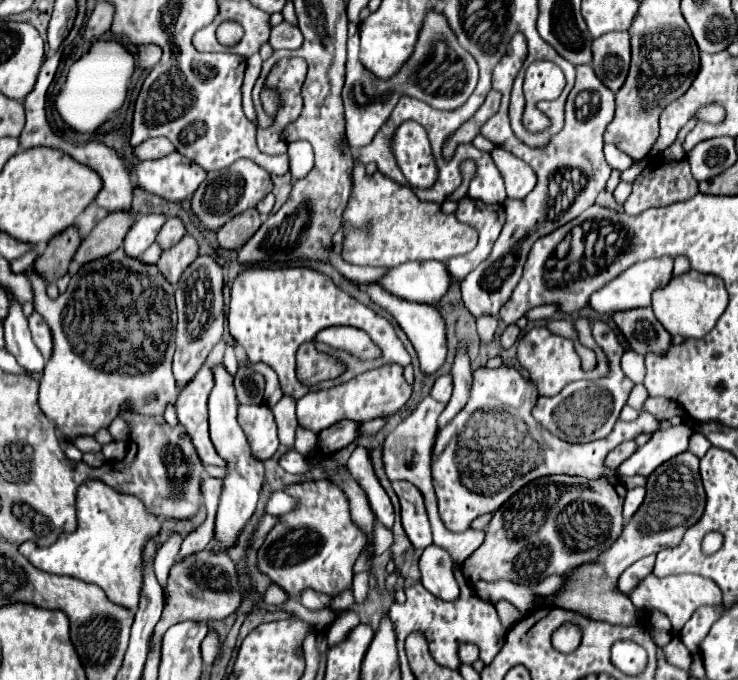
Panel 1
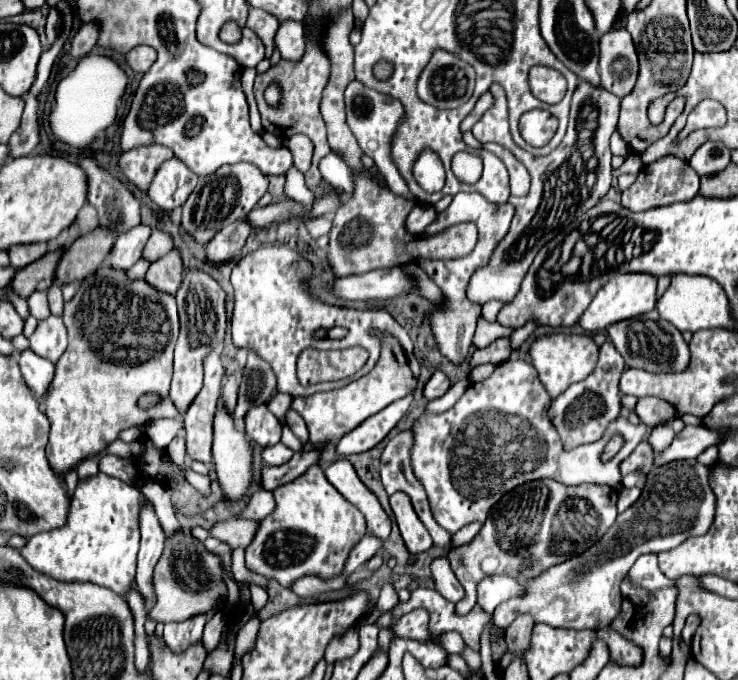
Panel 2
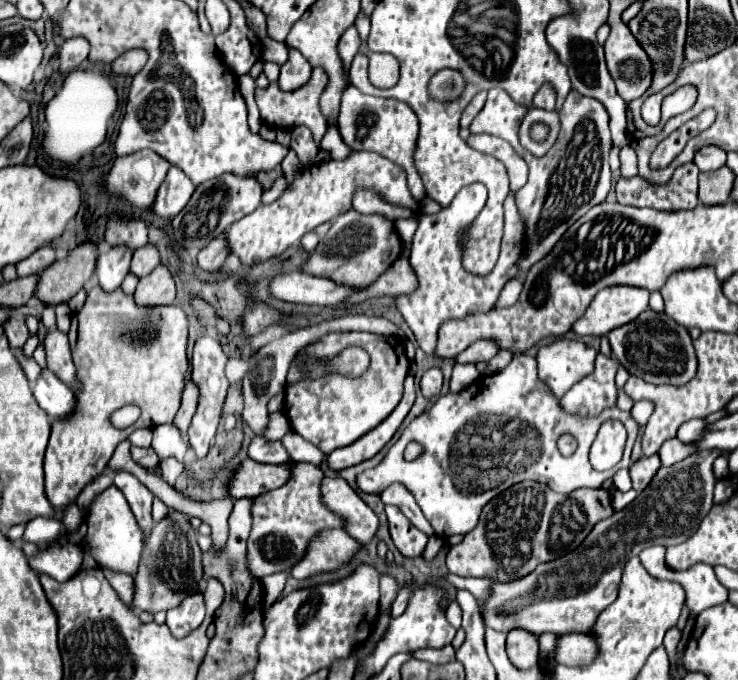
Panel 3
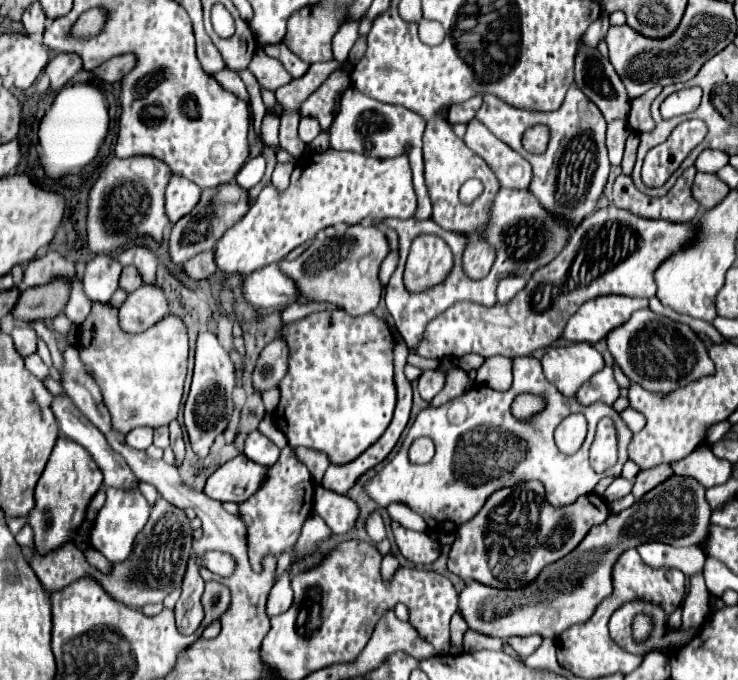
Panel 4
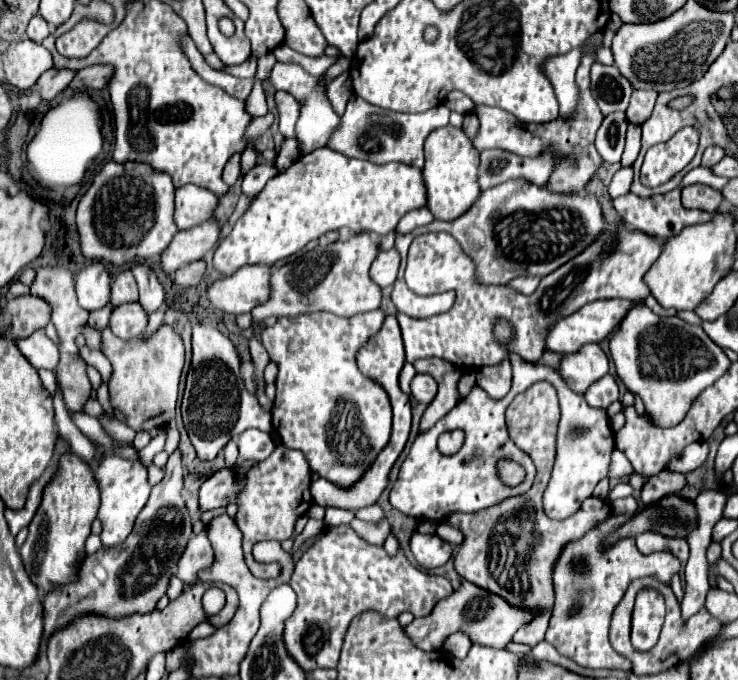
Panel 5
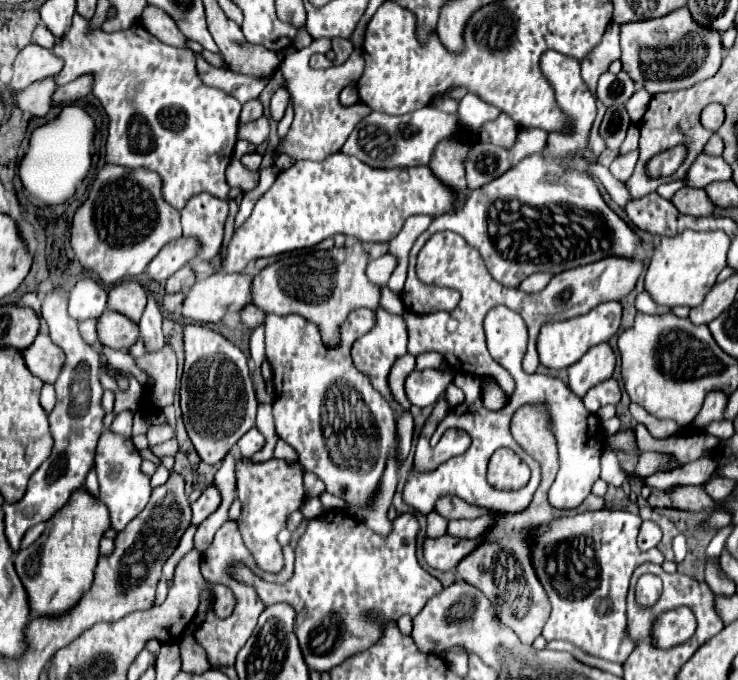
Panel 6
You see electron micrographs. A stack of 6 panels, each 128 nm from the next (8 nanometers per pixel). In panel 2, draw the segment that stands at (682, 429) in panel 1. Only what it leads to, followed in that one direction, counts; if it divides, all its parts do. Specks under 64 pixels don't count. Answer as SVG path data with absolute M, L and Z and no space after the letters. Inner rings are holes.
M684 426L682 432L674 436L674 442L658 452L656 466L668 464L672 460L686 460L686 458L696 458L704 448L718 444L722 434L716 430L708 430L704 426ZM630 472L626 474L621 480L622 486L632 488L632 486L642 486L646 482L646 474L644 472Z

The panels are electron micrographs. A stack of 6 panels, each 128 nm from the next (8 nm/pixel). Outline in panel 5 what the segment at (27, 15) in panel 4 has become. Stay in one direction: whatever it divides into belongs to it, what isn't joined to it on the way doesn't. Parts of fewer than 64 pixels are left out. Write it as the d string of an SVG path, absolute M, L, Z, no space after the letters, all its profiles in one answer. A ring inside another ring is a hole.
M36 14L36 16L28 22L28 28L26 28L28 38L34 40L34 42L42 42L50 32L52 32L52 30L50 30L48 22L46 22L40 14Z

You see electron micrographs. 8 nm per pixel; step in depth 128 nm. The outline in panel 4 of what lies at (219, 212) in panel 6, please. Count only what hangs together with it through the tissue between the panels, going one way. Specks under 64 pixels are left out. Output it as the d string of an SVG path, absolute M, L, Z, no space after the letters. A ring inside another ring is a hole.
M172 176L166 186L166 214L170 224L176 224L184 214L188 214L200 200L200 188L186 178Z

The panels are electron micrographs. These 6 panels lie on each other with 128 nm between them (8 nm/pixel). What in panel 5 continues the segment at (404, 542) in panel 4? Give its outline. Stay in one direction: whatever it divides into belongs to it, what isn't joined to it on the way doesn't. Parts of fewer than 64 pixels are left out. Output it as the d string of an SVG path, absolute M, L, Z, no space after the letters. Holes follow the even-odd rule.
M414 532L410 538L410 550L416 562L424 568L436 568L450 560L452 546L440 540L436 534L420 534Z

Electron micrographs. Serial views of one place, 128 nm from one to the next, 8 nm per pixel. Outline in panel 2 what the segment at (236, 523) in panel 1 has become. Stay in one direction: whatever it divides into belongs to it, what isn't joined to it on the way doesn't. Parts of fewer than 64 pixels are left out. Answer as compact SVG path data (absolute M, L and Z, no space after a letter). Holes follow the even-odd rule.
M218 402L218 410L214 416L214 446L212 446L214 462L216 462L216 474L218 474L218 484L224 492L224 500L238 502L244 498L248 492L250 484L254 482L254 472L252 472L252 444L246 438L246 432L236 432L234 426L234 414L228 412L222 404Z

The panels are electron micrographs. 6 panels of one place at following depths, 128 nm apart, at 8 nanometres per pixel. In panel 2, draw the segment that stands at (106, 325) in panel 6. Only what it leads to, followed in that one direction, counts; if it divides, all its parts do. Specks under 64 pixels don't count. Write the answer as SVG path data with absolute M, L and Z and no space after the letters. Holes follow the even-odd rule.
M172 248L166 256L162 256L160 260L150 264L150 270L146 274L146 280L160 288L162 292L170 292L174 294L182 282L182 274L184 274L184 262L182 262L182 254L178 248Z

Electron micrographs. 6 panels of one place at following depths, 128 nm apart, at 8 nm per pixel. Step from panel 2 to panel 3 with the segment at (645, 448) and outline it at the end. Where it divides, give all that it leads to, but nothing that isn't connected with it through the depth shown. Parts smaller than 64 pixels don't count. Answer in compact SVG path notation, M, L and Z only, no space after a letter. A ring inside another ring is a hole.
M644 456L644 458L636 460L630 466L630 478L632 478L634 490L642 492L650 484L650 480L656 474L658 468L660 468L660 458L658 456Z

